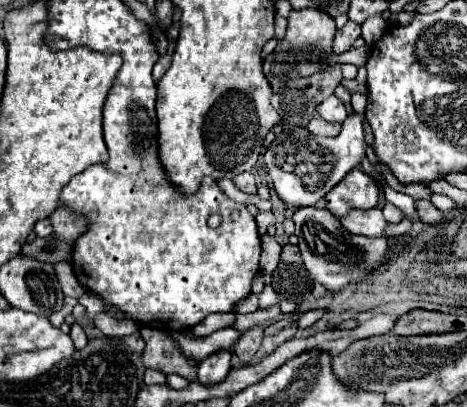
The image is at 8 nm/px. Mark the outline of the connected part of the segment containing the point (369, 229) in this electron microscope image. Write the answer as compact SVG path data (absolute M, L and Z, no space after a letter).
M355 209L353 213L349 213L349 217L341 219L341 225L345 229L349 229L349 233L357 233L357 235L365 235L365 237L387 237L385 229L389 227L387 219L383 217L381 209Z

